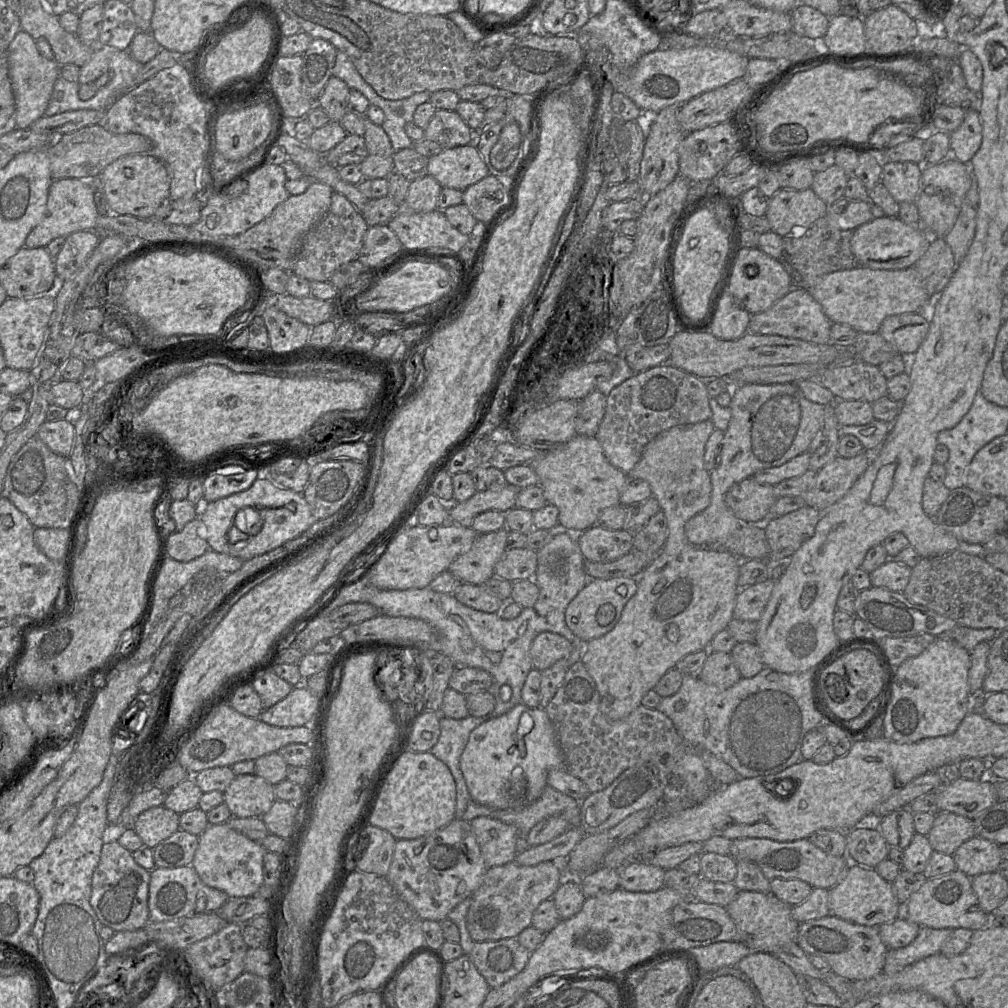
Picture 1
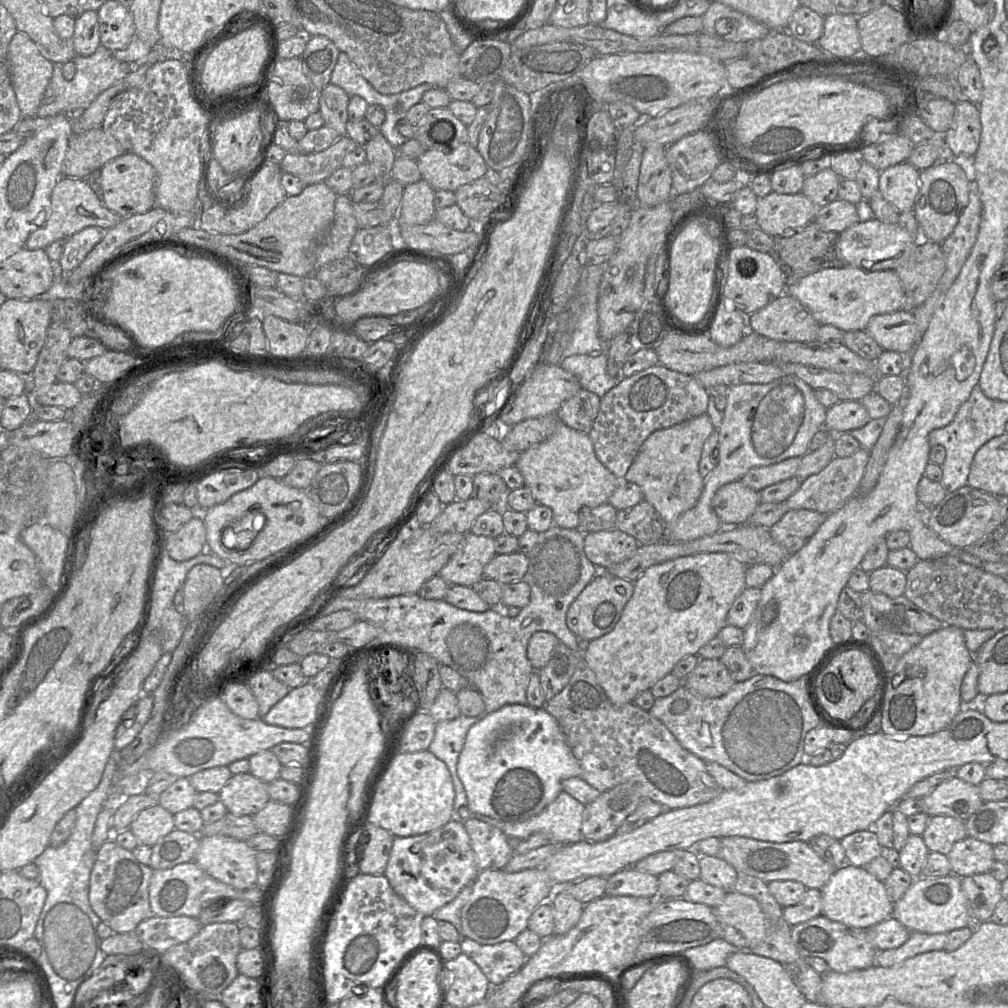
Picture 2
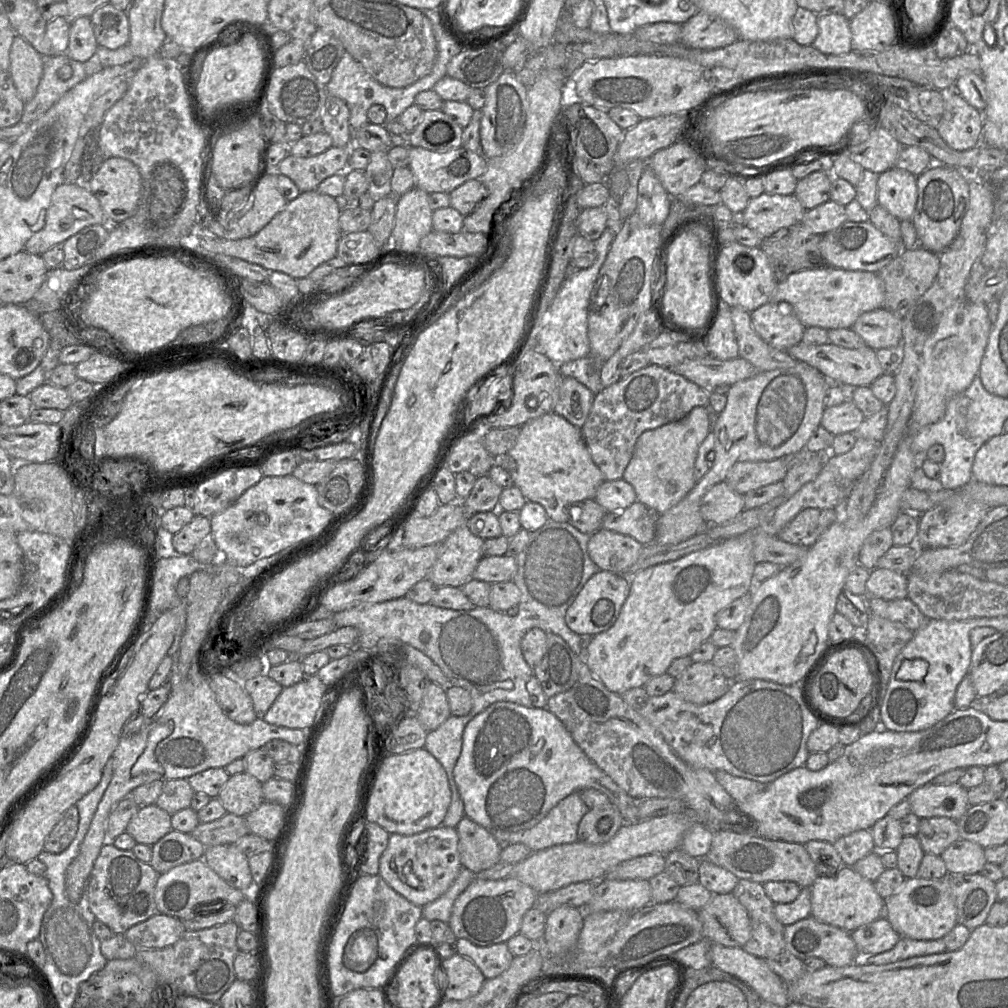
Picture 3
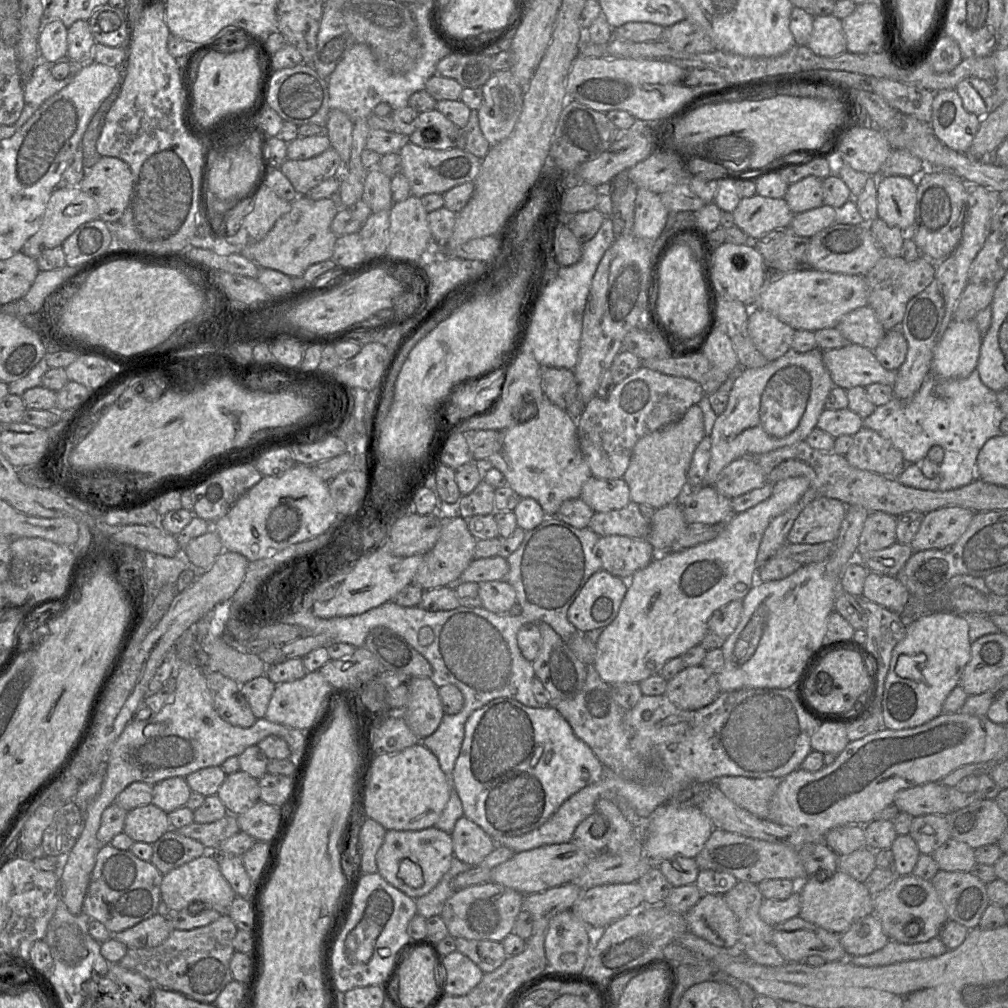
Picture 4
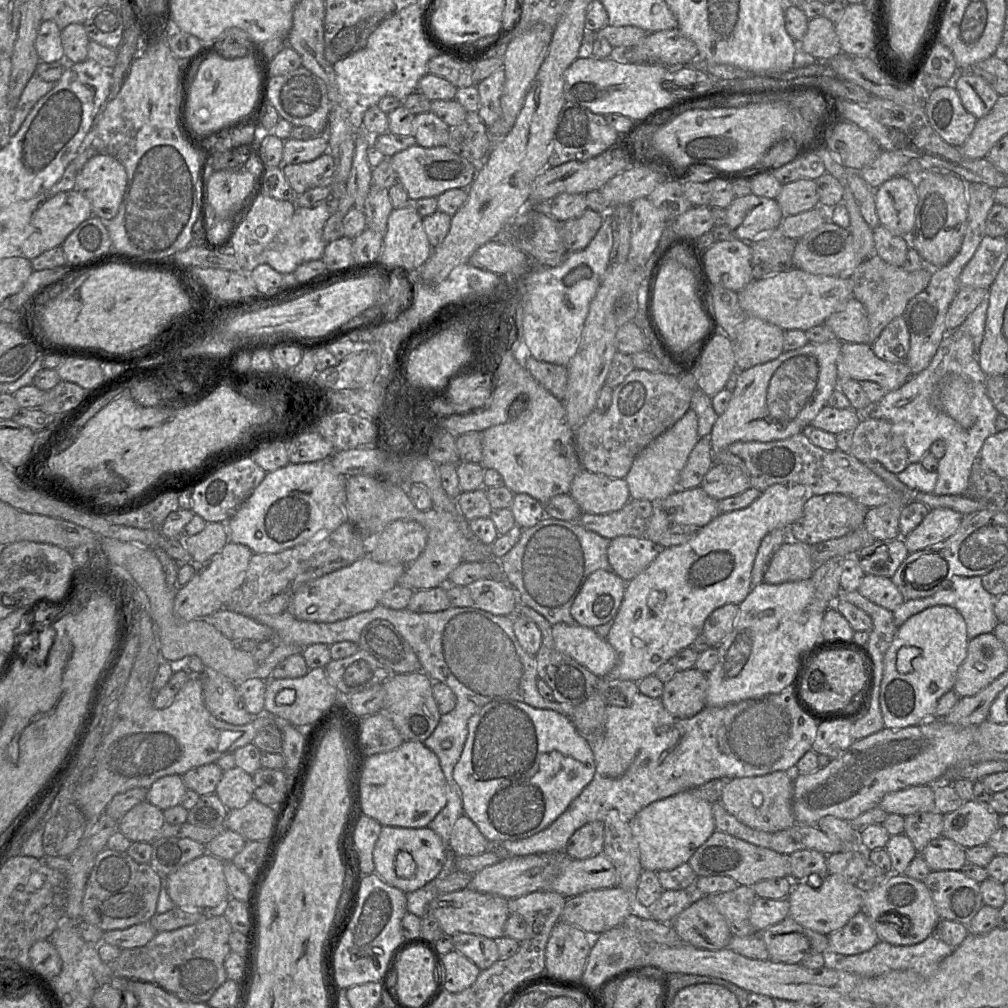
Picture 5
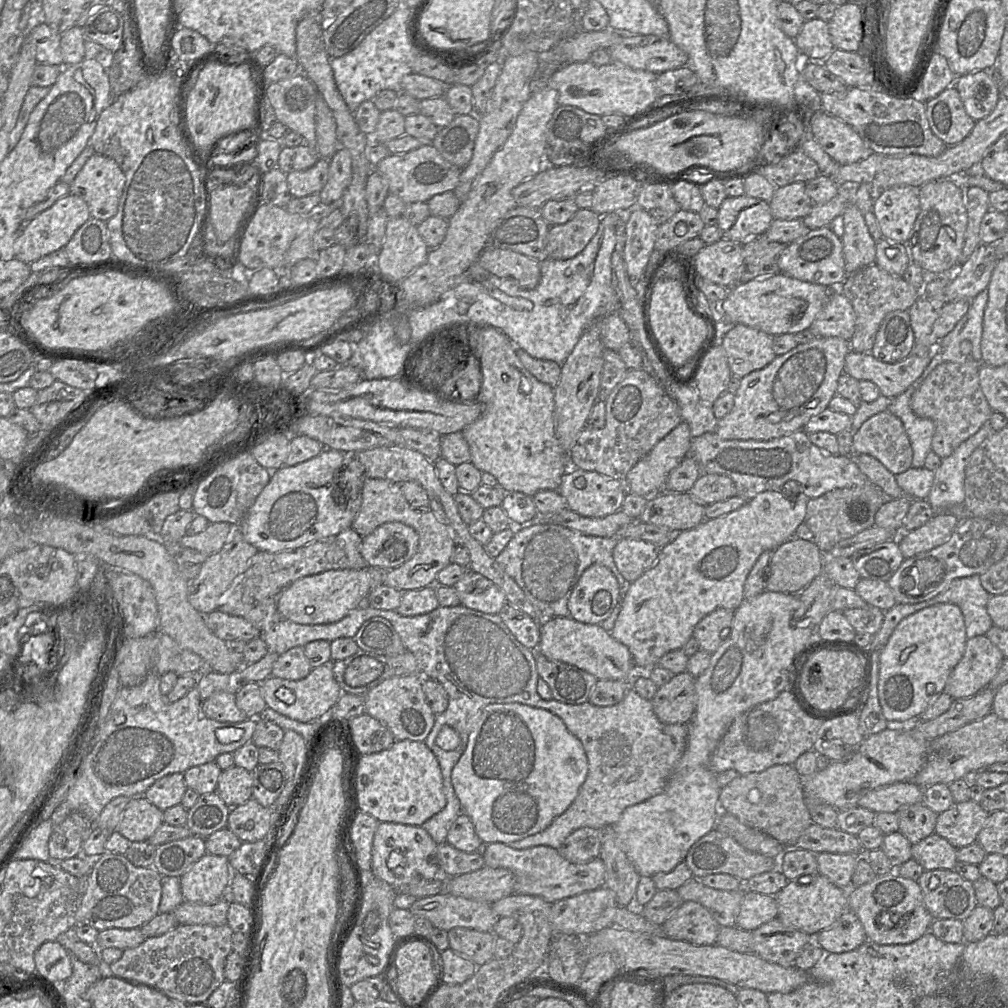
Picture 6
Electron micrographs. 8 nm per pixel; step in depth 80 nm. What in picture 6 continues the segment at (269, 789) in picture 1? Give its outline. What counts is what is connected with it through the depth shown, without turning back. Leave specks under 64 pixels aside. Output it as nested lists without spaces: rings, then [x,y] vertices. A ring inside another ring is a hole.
[[[235,765],[223,770],[219,776],[216,792],[229,807],[244,804],[252,798],[253,778],[251,772]]]

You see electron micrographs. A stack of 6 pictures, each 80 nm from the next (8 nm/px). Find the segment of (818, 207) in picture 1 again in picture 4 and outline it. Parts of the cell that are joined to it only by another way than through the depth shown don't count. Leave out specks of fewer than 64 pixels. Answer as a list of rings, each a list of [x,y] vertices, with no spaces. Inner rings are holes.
[[[757,194],[741,198],[732,214],[735,225],[751,241],[756,241],[776,229],[788,227],[794,217],[783,198],[768,198]]]

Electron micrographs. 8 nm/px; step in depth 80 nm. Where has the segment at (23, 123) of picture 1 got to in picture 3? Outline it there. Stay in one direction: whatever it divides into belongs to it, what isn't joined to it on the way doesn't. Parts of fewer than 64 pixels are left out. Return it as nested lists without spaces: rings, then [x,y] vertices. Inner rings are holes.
[[[19,35],[10,49],[10,71],[20,99],[27,103],[37,90],[43,74],[43,56]]]

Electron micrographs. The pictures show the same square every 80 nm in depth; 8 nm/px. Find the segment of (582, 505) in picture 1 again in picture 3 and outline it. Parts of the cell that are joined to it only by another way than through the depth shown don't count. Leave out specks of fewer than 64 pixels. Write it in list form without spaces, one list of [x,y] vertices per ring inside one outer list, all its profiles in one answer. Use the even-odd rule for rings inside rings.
[[[553,411],[523,424],[514,447],[505,454],[494,456],[494,465],[506,469],[526,500],[542,505],[548,518],[555,522],[568,522],[569,506],[575,502],[594,499],[597,488],[605,481],[601,470],[592,460],[581,428]]]

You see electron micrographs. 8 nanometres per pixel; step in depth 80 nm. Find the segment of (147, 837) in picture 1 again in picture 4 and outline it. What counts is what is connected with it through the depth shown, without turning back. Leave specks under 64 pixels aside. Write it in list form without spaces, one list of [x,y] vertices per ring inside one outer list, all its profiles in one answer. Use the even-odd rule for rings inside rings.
[[[150,803],[128,811],[123,832],[135,842],[153,844],[170,829],[168,813]]]

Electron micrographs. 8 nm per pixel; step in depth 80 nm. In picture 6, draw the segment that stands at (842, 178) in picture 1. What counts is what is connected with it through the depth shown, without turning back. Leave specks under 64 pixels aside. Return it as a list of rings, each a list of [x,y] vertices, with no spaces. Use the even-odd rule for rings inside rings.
[[[804,182],[776,187],[768,202],[774,219],[803,219],[812,209],[813,202],[805,190]]]

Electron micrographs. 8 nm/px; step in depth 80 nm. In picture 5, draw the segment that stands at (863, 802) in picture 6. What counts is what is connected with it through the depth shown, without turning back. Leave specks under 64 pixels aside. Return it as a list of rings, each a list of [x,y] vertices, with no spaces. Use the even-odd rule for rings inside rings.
[[[912,786],[886,794],[879,807],[888,814],[903,817],[918,813],[935,811],[934,786]]]

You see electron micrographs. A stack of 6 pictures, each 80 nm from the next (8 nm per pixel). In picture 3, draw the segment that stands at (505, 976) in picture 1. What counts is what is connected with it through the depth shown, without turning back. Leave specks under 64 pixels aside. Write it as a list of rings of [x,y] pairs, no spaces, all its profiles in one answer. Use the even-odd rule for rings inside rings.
[[[468,939],[456,940],[457,953],[472,960],[486,979],[492,979],[507,970],[514,959],[506,942],[478,946]]]

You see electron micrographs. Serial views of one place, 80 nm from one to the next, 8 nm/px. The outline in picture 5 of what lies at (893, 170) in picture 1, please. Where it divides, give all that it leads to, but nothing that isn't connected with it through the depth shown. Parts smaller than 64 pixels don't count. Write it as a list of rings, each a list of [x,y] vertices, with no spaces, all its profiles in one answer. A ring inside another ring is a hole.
[[[896,176],[874,190],[880,224],[892,233],[906,236],[914,227],[918,195],[916,178]]]

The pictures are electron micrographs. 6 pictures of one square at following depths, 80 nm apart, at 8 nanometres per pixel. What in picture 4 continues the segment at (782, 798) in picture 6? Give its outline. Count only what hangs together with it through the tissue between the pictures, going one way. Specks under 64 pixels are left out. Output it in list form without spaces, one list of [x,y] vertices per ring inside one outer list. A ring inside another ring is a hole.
[[[722,776],[715,785],[739,807],[758,818],[767,819],[770,800],[780,782],[780,778],[774,777]]]

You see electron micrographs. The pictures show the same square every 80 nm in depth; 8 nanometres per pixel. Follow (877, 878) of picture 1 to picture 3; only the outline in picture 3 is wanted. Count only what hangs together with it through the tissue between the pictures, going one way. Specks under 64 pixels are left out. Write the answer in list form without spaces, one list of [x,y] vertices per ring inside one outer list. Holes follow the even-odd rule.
[[[843,864],[834,876],[818,876],[810,891],[811,916],[849,933],[885,917],[885,902],[877,893],[874,882],[861,876],[851,866]]]

